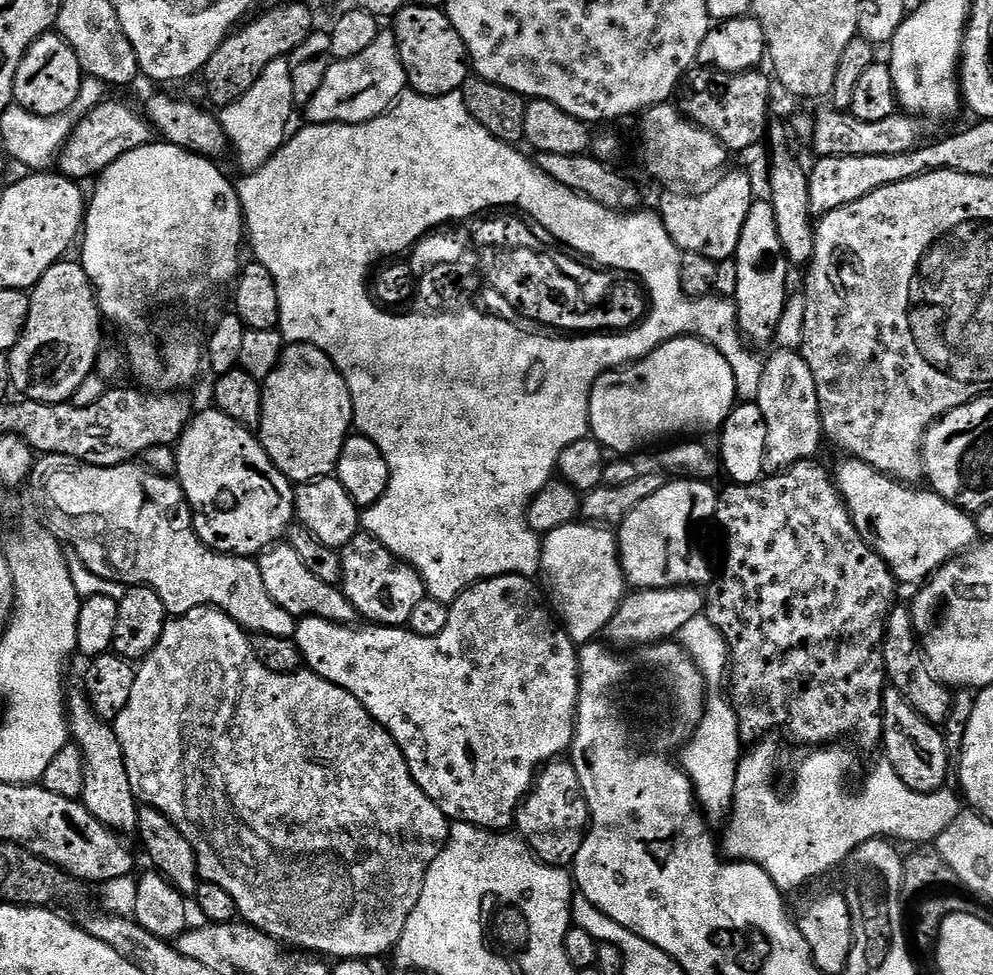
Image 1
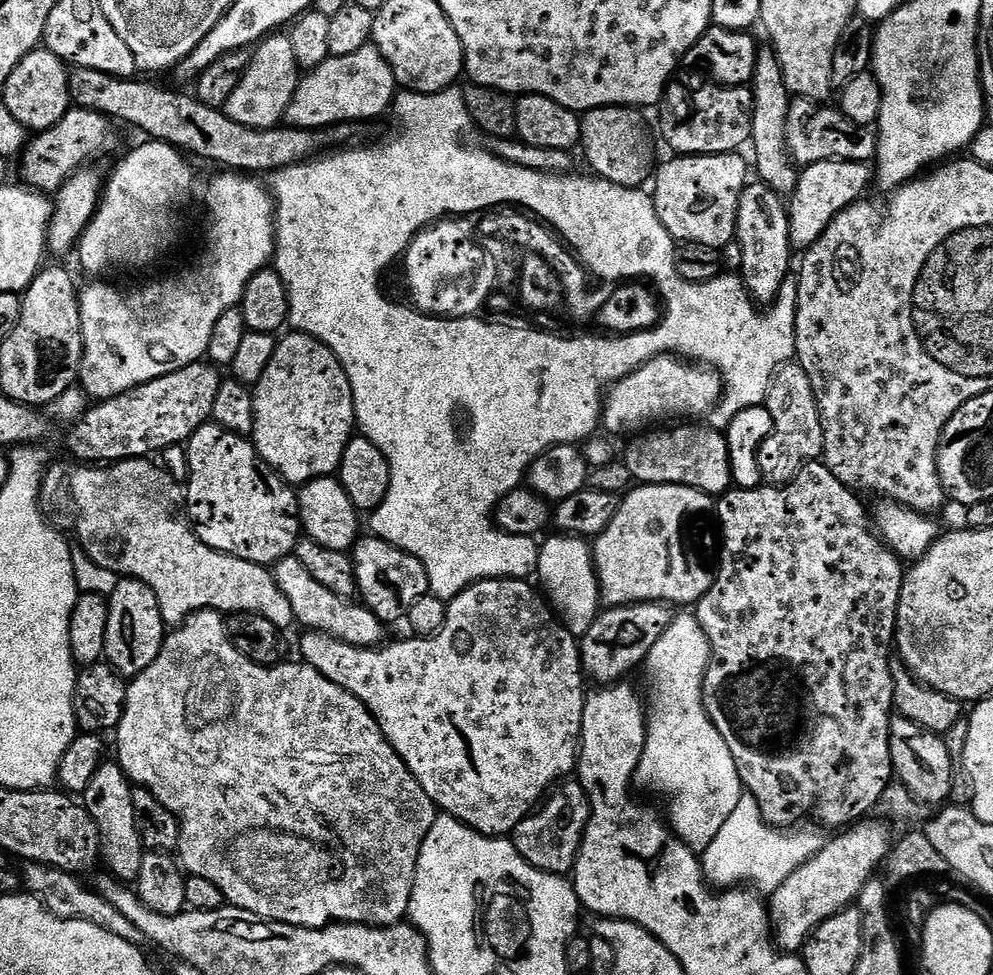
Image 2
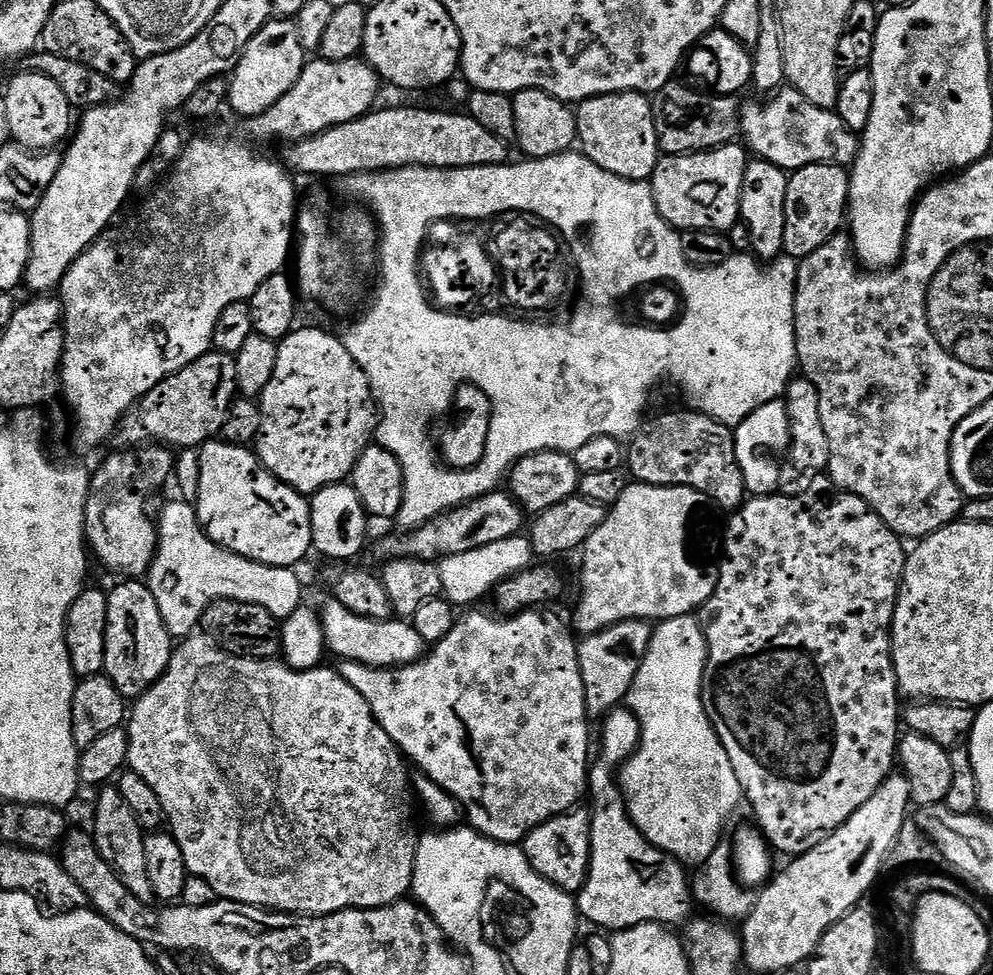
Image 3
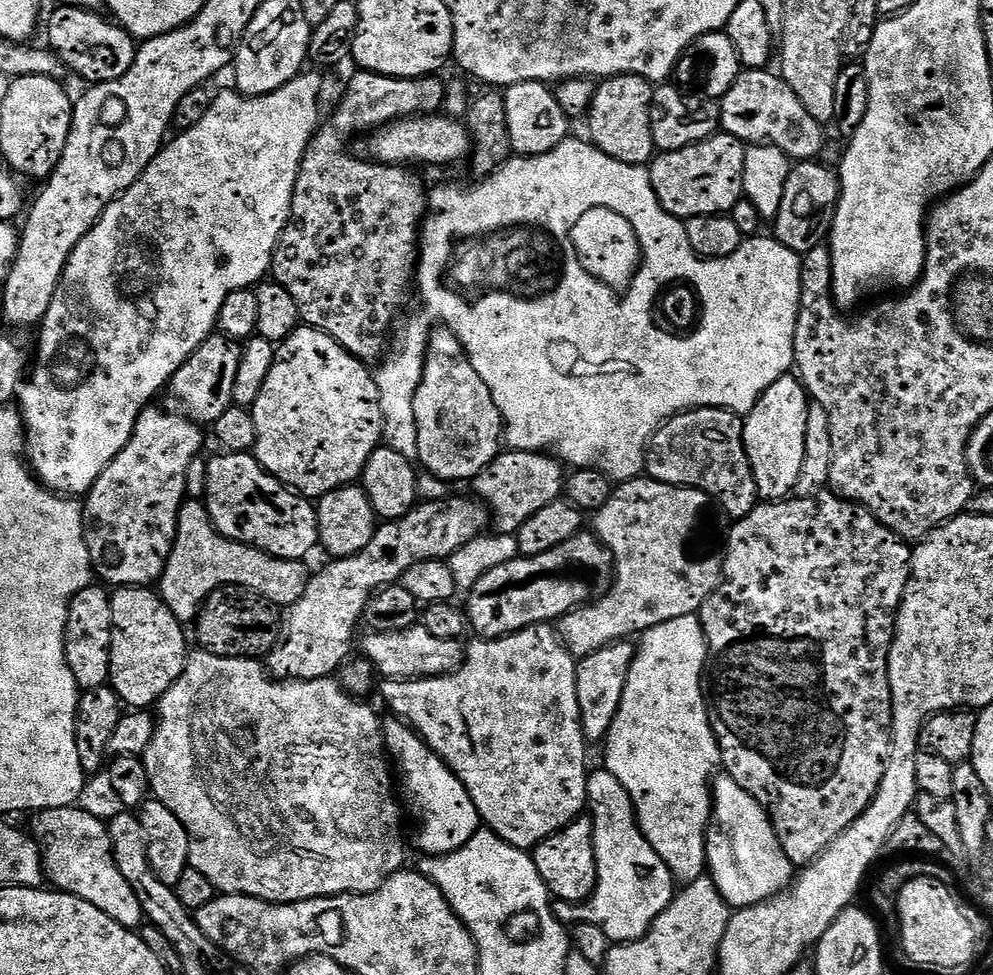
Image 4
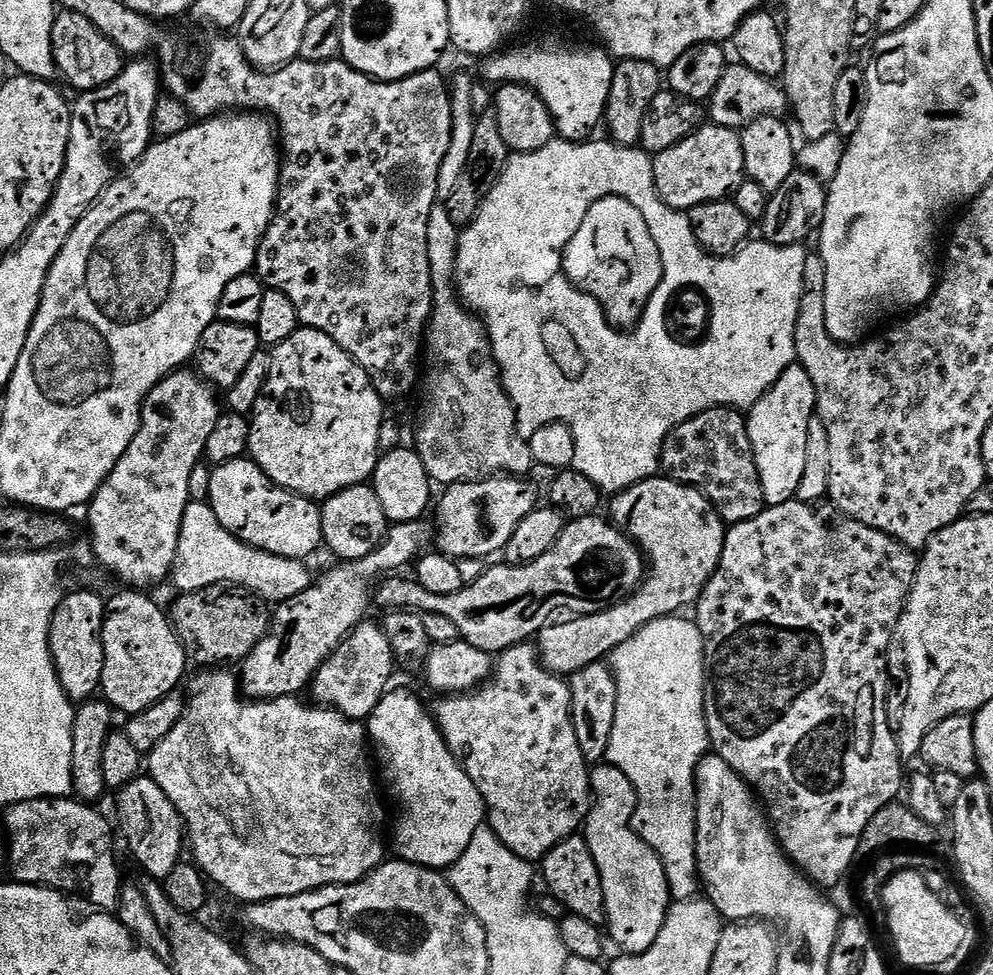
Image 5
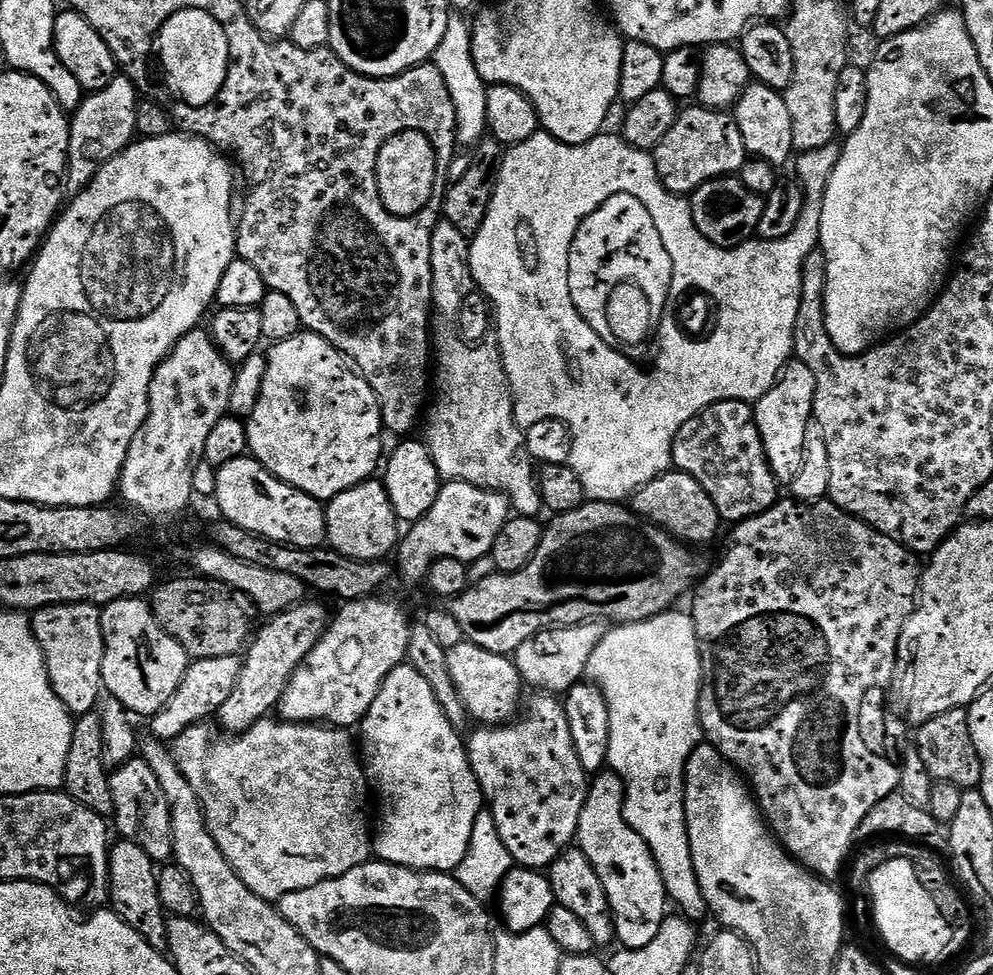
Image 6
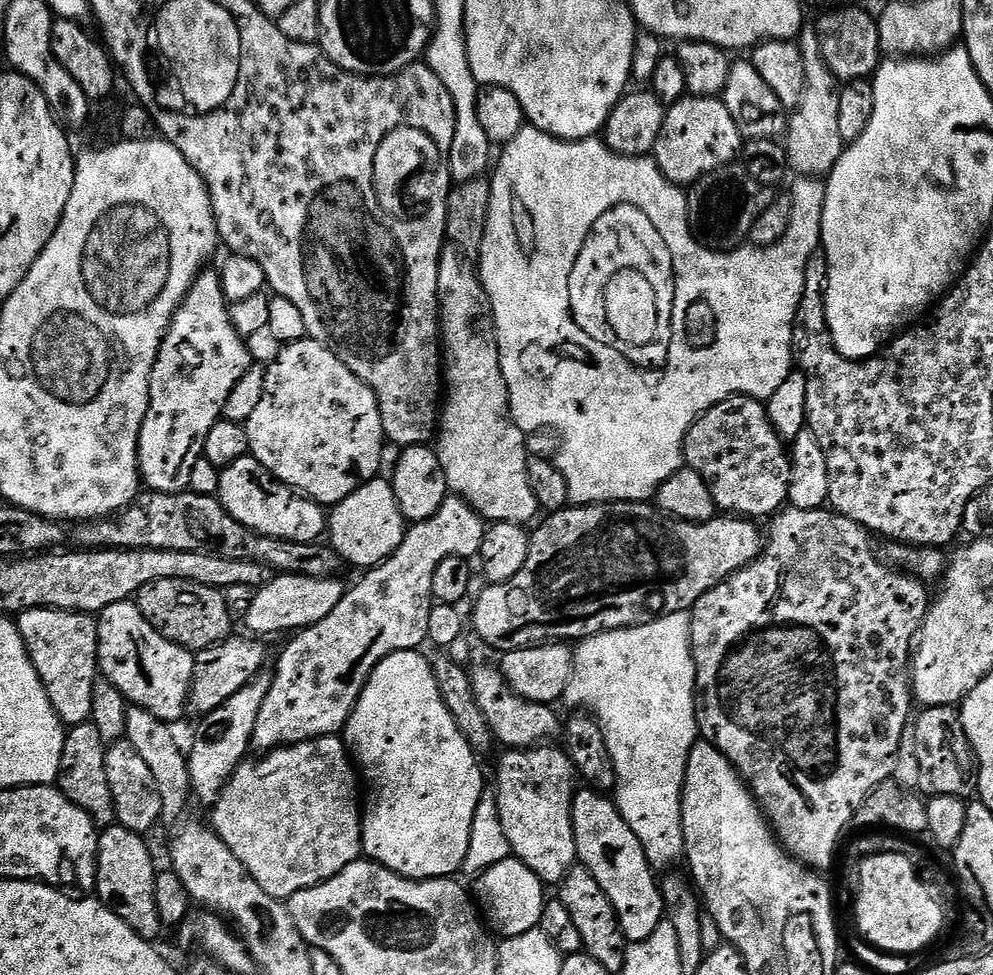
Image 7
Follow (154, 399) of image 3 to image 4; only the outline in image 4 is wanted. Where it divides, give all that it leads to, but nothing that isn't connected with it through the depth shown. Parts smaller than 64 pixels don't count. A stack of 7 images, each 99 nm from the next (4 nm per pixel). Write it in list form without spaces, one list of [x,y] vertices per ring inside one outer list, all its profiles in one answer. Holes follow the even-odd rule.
[[[213,334],[207,336],[194,350],[194,354],[177,370],[170,381],[170,389],[176,395],[176,400],[181,404],[183,415],[201,426],[215,425],[226,410],[233,407],[234,378],[238,378],[238,362],[242,348],[235,340],[226,336]],[[188,380],[192,384],[188,384]],[[184,407],[184,408],[183,408]]]

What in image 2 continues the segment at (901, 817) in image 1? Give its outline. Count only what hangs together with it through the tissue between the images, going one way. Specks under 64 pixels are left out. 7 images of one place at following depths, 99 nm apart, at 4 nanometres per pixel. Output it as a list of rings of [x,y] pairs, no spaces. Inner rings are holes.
[[[741,795],[738,806],[734,806],[734,814],[726,818],[726,823],[722,830],[718,830],[714,842],[710,842],[710,846],[703,850],[705,880],[716,890],[747,886],[760,894],[776,892],[778,886],[786,882],[786,878],[790,878],[796,870],[810,862],[810,858],[814,858],[824,849],[825,833],[816,826],[804,827],[808,826],[797,826],[791,830],[773,828],[764,821],[755,797]]]

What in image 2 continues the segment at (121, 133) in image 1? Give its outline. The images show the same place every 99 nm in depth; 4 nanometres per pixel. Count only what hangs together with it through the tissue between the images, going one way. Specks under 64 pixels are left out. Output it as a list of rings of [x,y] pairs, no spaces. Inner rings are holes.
[[[69,107],[68,113],[55,124],[53,128],[47,128],[45,132],[33,135],[27,143],[22,155],[19,157],[20,176],[27,187],[45,194],[55,194],[59,192],[68,179],[76,172],[85,167],[87,160],[92,160],[108,143],[112,140],[113,121],[108,117],[98,114],[94,110],[82,110],[81,108]]]

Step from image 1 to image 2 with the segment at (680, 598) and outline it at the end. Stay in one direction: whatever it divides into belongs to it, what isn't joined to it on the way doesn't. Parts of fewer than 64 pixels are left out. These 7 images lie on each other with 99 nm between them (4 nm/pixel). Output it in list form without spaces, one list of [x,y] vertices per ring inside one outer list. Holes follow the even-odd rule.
[[[623,604],[620,608],[609,607],[601,611],[596,621],[590,626],[590,630],[579,641],[580,663],[587,675],[597,680],[597,685],[611,686],[621,683],[636,667],[647,661],[650,650],[654,650],[654,642],[666,634],[666,628],[670,626],[674,612],[667,604]]]

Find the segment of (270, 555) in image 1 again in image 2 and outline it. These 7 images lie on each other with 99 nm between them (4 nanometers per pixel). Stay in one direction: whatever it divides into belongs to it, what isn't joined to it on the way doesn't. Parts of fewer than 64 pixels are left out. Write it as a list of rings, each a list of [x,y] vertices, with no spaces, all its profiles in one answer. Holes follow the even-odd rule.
[[[294,554],[285,560],[279,560],[271,569],[271,574],[274,582],[278,582],[278,590],[290,598],[294,621],[297,625],[301,624],[301,629],[325,632],[359,648],[374,648],[385,643],[386,625],[371,610],[365,608],[363,603],[356,601],[355,604],[349,598],[334,594],[334,590],[326,590],[322,582],[314,582],[314,578],[310,578],[310,570],[306,570],[306,566],[302,566]]]

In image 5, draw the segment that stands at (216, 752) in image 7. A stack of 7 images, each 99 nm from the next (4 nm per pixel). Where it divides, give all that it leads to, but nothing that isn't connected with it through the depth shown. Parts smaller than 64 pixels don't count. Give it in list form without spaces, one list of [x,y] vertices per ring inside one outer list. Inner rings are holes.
[[[427,519],[392,524],[384,543],[369,556],[337,563],[337,568],[330,569],[321,580],[319,577],[302,594],[277,603],[267,634],[242,661],[238,672],[239,691],[249,701],[299,697],[300,691],[311,685],[318,669],[332,657],[332,651],[367,617],[364,615],[368,612],[368,600],[370,604],[377,581],[399,573],[408,563],[409,567],[425,551],[424,543],[427,540],[429,543],[433,536],[433,525]]]

